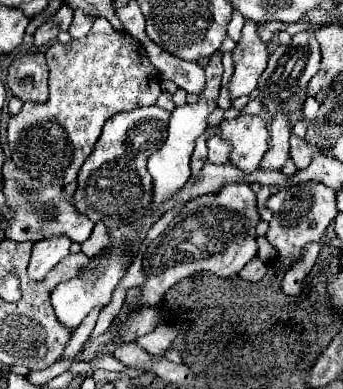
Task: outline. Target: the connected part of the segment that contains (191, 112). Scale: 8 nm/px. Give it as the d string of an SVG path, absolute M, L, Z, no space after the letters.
M197 102L197 104L191 104L191 106L189 106L189 104L185 104L185 106L175 108L175 110L171 112L171 120L169 120L169 136L167 136L167 140L165 140L163 148L161 148L159 152L155 152L155 154L151 154L151 156L149 156L149 164L147 164L147 168L151 170L153 184L155 184L155 192L153 192L153 202L151 202L151 206L149 206L149 210L147 210L145 214L155 212L163 200L167 200L167 198L177 190L177 188L181 188L181 186L189 180L189 176L191 176L189 160L191 160L191 154L193 154L193 148L195 148L195 138L197 138L199 134L203 134L203 130L207 128L205 118L207 118L215 108L217 108L217 102Z

